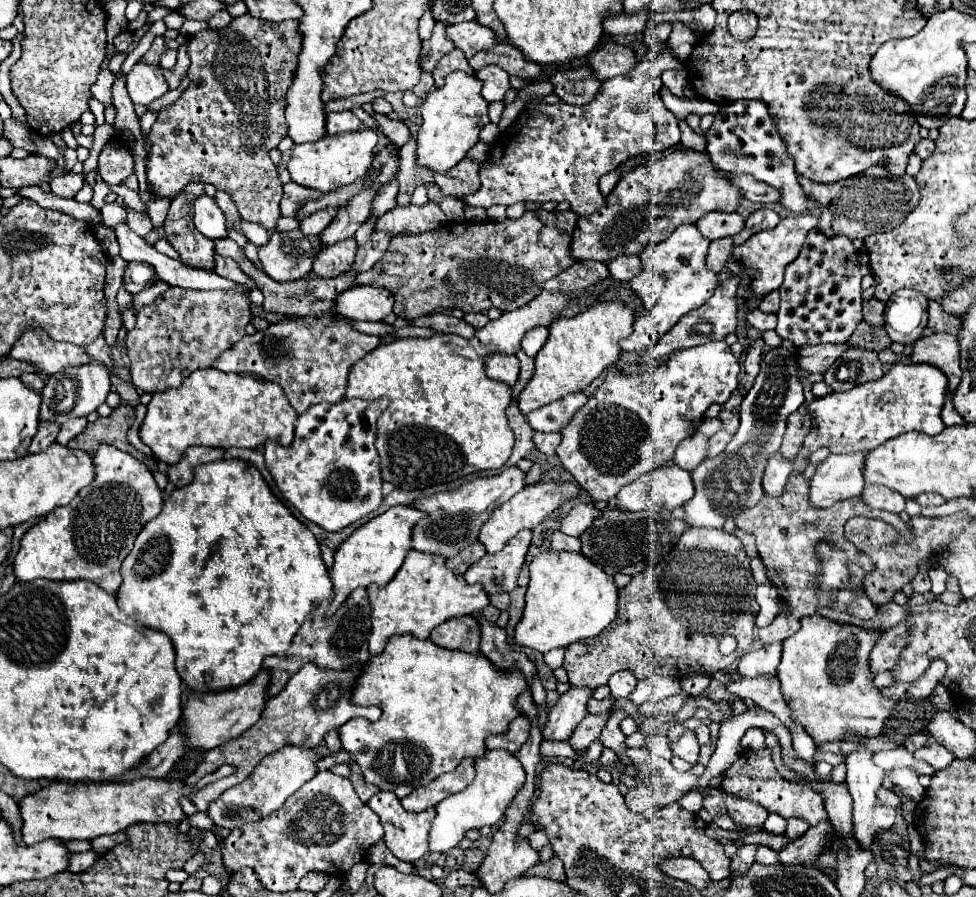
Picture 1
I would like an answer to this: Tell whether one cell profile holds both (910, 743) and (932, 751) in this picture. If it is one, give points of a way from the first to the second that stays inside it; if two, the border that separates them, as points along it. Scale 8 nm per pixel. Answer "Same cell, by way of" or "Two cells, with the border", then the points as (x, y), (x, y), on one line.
Two cells, with the border (914, 753), (927, 743), (928, 735)

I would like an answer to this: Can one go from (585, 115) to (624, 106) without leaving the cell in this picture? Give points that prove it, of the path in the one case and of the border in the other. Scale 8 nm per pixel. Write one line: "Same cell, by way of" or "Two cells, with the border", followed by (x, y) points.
Same cell, by way of (607, 121)

